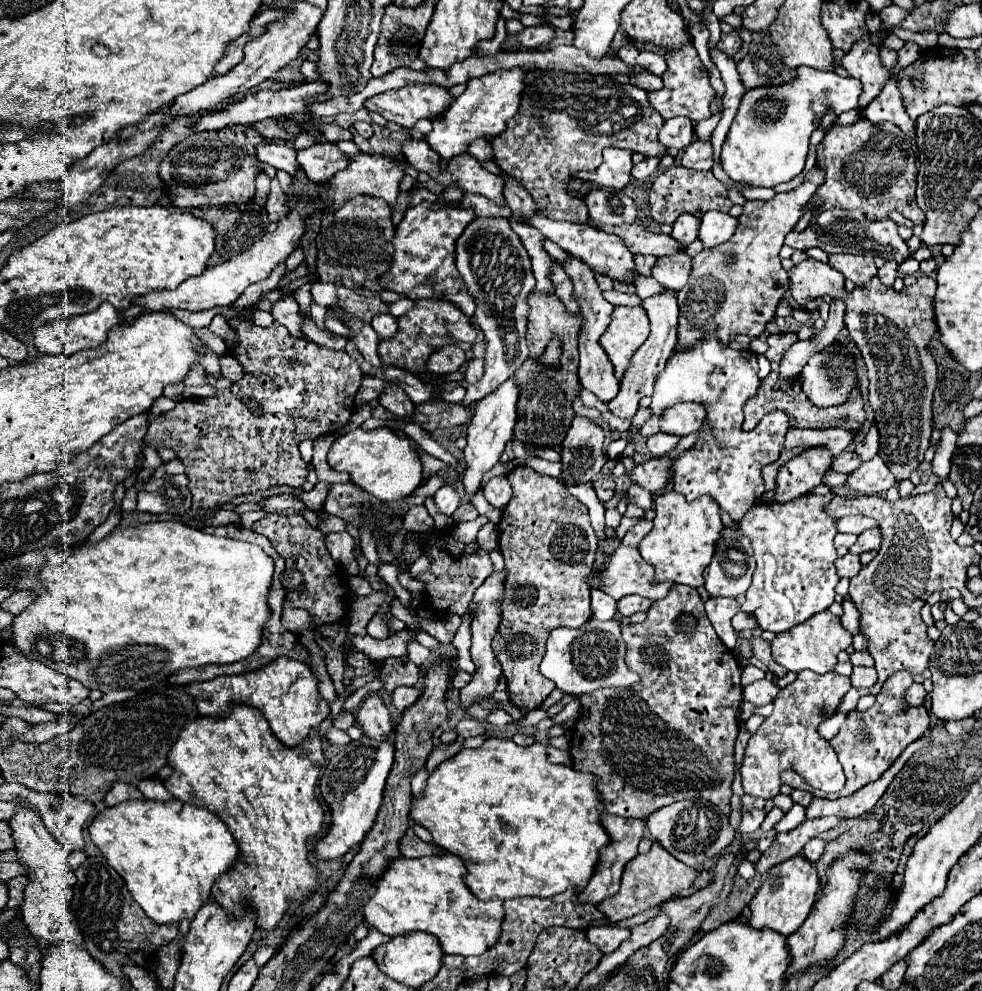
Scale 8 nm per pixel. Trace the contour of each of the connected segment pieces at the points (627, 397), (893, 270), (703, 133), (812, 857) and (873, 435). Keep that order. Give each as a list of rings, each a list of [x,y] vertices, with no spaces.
[[[666,291],[662,295],[652,295],[648,299],[642,301],[642,307],[646,309],[648,313],[648,319],[650,319],[650,325],[652,325],[652,331],[650,331],[650,337],[646,339],[646,343],[634,353],[630,365],[628,365],[628,371],[624,373],[624,379],[620,381],[620,393],[616,395],[616,399],[612,399],[608,403],[608,409],[610,413],[614,413],[616,417],[622,417],[622,419],[632,419],[634,413],[638,411],[638,403],[642,397],[646,395],[652,395],[652,389],[654,389],[654,377],[658,375],[660,369],[664,369],[664,363],[668,359],[668,355],[672,353],[674,345],[676,345],[676,327],[678,327],[678,303],[676,303],[676,291]]]
[[[886,261],[880,269],[878,269],[878,277],[882,279],[882,283],[884,285],[892,285],[892,281],[896,279],[896,275],[898,275],[898,265],[894,263],[894,261]]]
[[[718,97],[717,106],[718,106],[717,114],[712,115],[707,120],[694,122],[694,132],[695,132],[695,135],[698,136],[698,139],[702,141],[710,140],[710,135],[712,134],[713,130],[716,128],[720,120],[720,114],[723,108],[721,104],[721,97]]]
[[[810,839],[806,845],[804,845],[804,849],[800,851],[800,855],[804,855],[810,863],[814,863],[814,861],[818,861],[818,857],[822,855],[822,851],[824,851],[824,841],[822,839]]]
[[[872,425],[870,431],[868,431],[868,435],[866,435],[866,439],[860,441],[856,445],[856,449],[854,449],[856,455],[860,457],[860,461],[868,461],[868,459],[872,459],[878,453],[878,439],[880,439],[880,435],[878,435],[876,427]]]

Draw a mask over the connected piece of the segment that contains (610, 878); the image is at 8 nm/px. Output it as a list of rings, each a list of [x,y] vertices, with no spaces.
[[[610,813],[600,815],[600,821],[602,821],[602,827],[608,833],[610,841],[606,847],[600,849],[600,863],[596,865],[594,875],[590,877],[586,889],[580,895],[580,899],[584,899],[586,903],[594,903],[594,905],[598,905],[602,899],[606,899],[610,895],[616,895],[616,891],[620,887],[620,877],[624,871],[624,865],[634,857],[632,851],[638,849],[638,843],[640,843],[644,827],[646,827],[646,823],[642,819],[624,819],[624,817],[616,817]]]

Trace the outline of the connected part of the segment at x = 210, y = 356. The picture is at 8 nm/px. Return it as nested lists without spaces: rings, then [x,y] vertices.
[[[200,345],[200,347],[196,347],[196,351],[204,355],[204,359],[200,359],[200,365],[204,367],[204,371],[206,371],[206,373],[210,373],[210,375],[214,375],[214,377],[220,377],[220,365],[218,365],[218,355],[216,355],[216,353],[212,353],[210,349],[202,347],[202,345]]]

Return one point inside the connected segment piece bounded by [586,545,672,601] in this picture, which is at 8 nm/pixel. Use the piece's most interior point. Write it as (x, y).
(625, 573)

